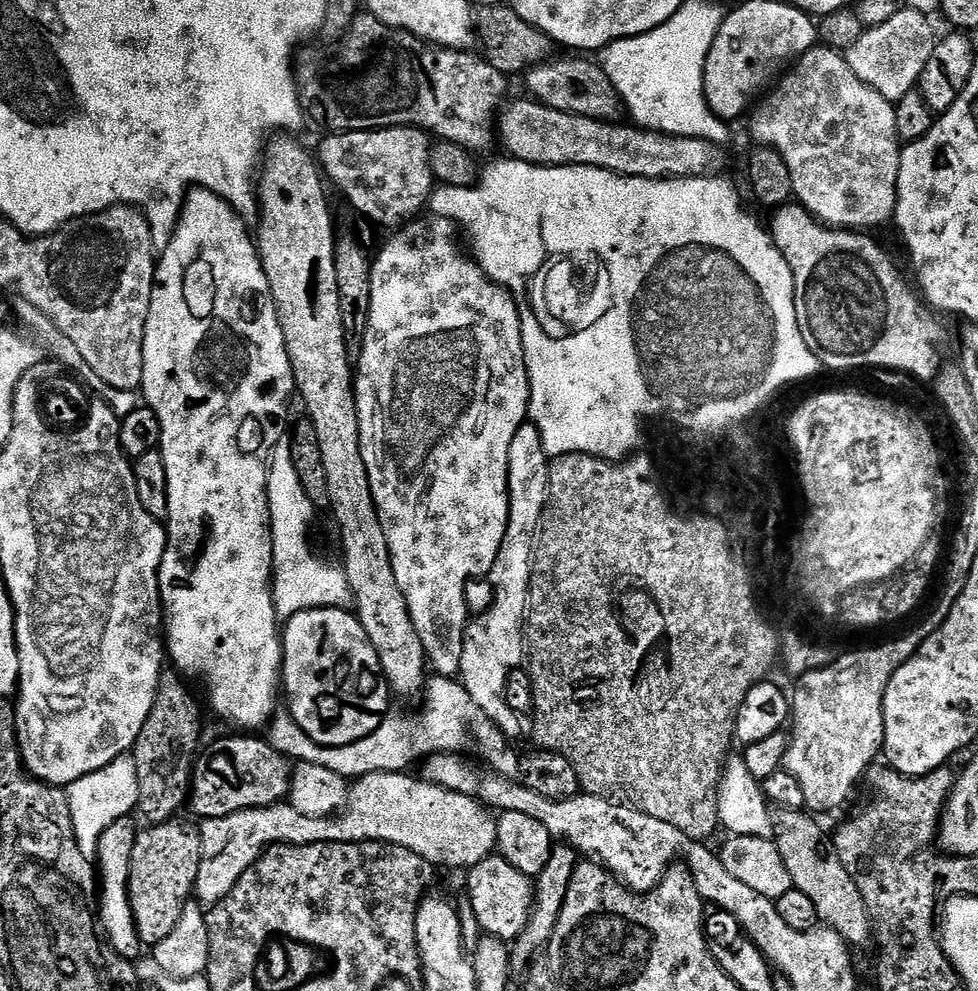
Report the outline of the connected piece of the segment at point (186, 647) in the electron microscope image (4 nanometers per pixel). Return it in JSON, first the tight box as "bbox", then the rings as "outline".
{"bbox":[141,187,296,730],"outline":[[[193,187],[185,196],[184,207],[180,210],[180,218],[172,231],[170,242],[158,256],[156,281],[153,284],[153,296],[150,298],[149,316],[145,322],[141,382],[143,403],[152,408],[154,414],[158,414],[158,422],[162,426],[158,456],[168,483],[168,545],[160,563],[160,605],[164,608],[163,635],[166,637],[166,652],[171,663],[172,660],[176,663],[175,671],[181,677],[189,681],[197,680],[204,687],[214,715],[221,716],[228,724],[237,724],[240,727],[237,729],[256,730],[252,728],[260,728],[268,719],[273,719],[276,692],[278,696],[278,689],[282,684],[282,628],[278,623],[272,597],[272,519],[268,505],[268,465],[272,453],[276,451],[276,445],[285,439],[286,429],[289,427],[288,399],[296,392],[296,379],[292,373],[292,363],[288,357],[286,342],[282,338],[282,326],[278,322],[274,298],[266,282],[260,253],[243,223],[245,221],[238,213],[222,197],[210,190]]]}

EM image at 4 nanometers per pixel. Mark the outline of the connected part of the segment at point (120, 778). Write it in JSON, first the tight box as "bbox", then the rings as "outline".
{"bbox":[67,755,138,858],"outline":[[[131,755],[119,756],[102,770],[86,774],[73,784],[67,785],[70,818],[74,826],[74,834],[82,854],[89,858],[95,857],[96,848],[104,831],[118,818],[132,816],[138,808],[138,770],[136,761]]]}

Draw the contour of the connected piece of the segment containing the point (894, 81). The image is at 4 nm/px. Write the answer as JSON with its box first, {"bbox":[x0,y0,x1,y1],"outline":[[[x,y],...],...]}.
{"bbox":[846,6,938,102],"outline":[[[904,6],[890,22],[863,29],[860,37],[846,50],[850,70],[854,70],[863,84],[878,90],[882,98],[899,102],[919,85],[922,70],[926,70],[926,62],[930,62],[930,54],[934,54],[938,36],[932,33],[932,22],[918,10]]]}

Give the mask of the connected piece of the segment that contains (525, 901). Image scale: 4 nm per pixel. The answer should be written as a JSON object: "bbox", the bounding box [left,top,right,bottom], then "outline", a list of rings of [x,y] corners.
{"bbox":[467,854,533,942],"outline":[[[499,854],[487,856],[482,862],[478,862],[467,873],[468,876],[468,900],[472,903],[472,912],[476,915],[476,920],[480,923],[480,932],[503,940],[505,942],[516,941],[523,932],[523,928],[528,925],[533,905],[533,877],[522,874],[510,862],[506,862]]]}

